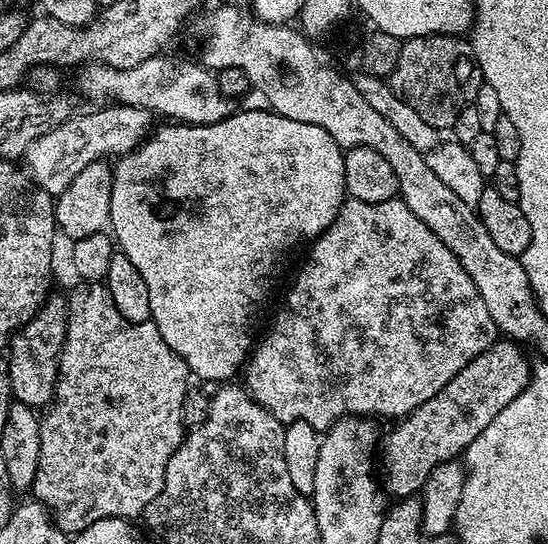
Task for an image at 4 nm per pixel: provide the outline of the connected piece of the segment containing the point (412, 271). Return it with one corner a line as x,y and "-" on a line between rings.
402,198
385,202
344,199
335,221
313,241
310,248
311,253
308,254
307,261
304,262
303,269
300,270
299,277
287,296
287,305
272,322
267,337
264,340
262,337
254,345
245,365
247,393
284,426
293,423
294,420
304,420
322,434
345,416
408,416
410,412
417,410
417,406
429,402
429,398
439,393
458,372
465,370
465,366
469,366
469,362
473,362
473,358
482,354
496,339
495,322
485,306
485,298
481,298
481,290
477,290
473,278
469,278
465,266
455,257
453,250
449,250
449,246
445,246
445,242
441,242
441,238
421,218
417,218
417,214
413,214
413,210

